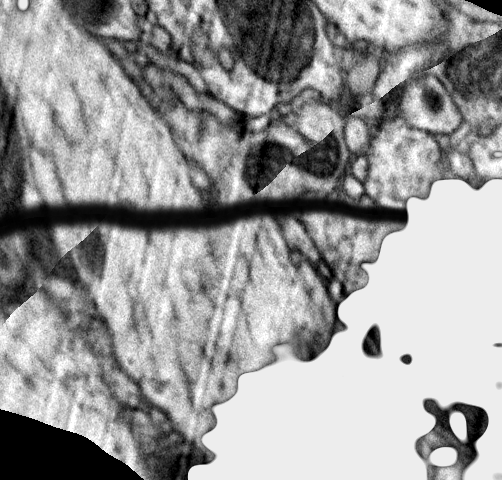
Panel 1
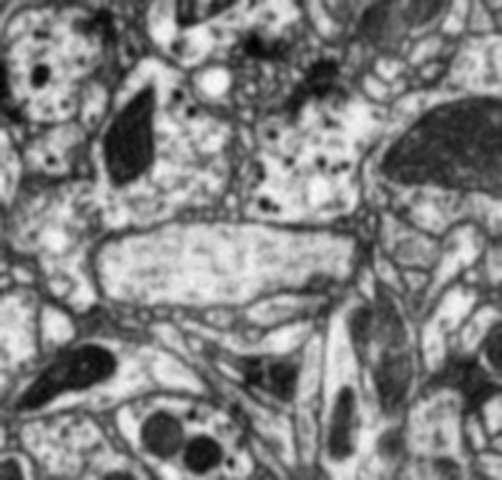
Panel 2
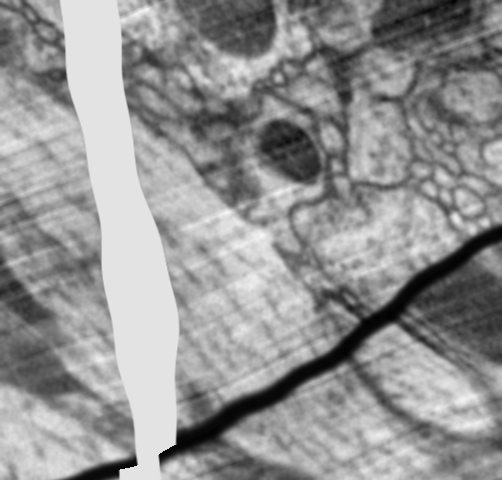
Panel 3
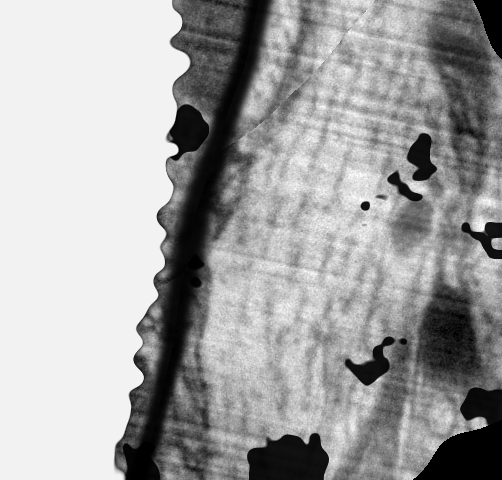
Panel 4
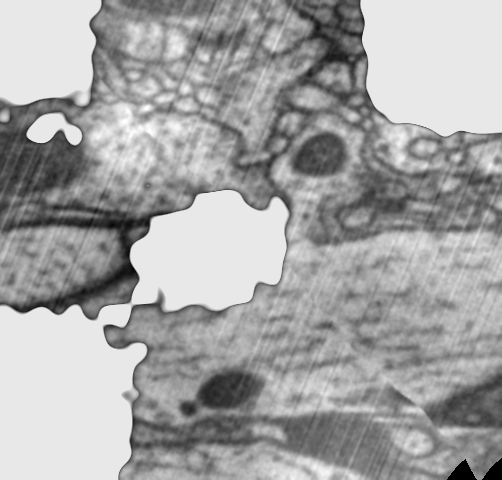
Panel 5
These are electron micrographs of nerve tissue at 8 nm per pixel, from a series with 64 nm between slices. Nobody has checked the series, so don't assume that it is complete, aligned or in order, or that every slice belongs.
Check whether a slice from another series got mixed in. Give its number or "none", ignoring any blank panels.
2

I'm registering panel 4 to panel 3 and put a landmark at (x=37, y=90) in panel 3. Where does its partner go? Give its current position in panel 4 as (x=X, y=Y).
(x=217, y=469)

